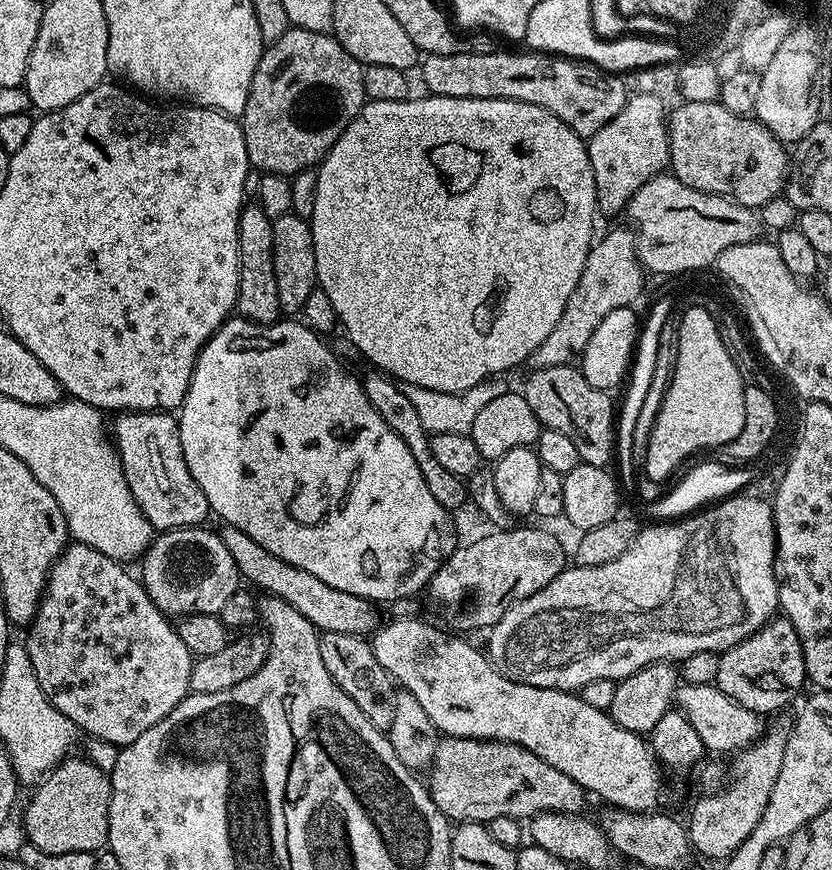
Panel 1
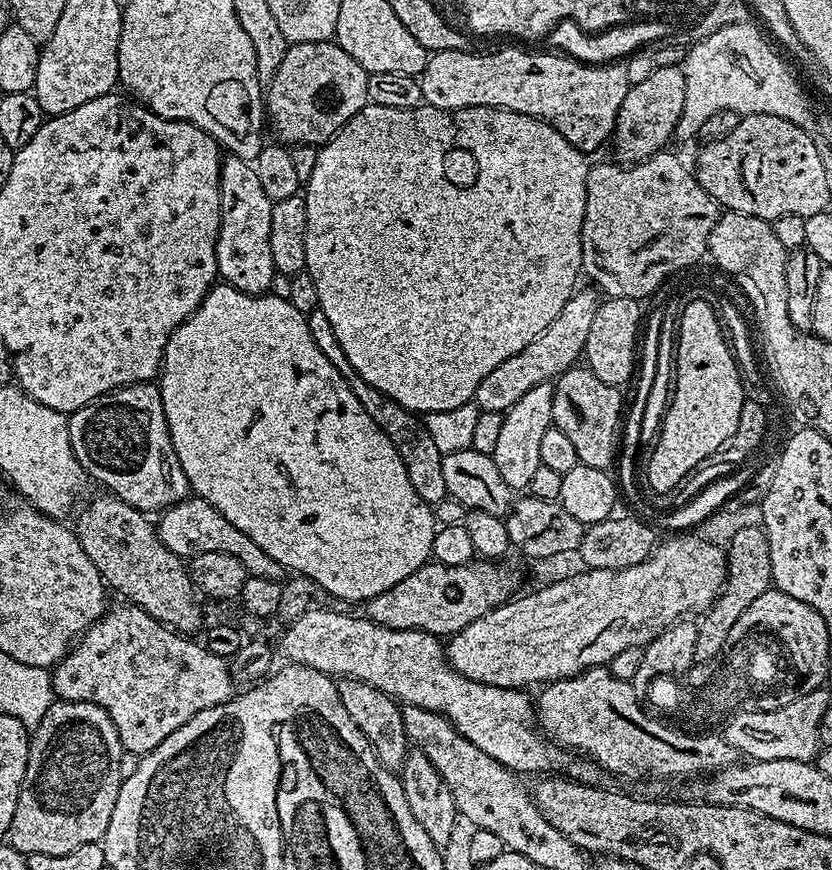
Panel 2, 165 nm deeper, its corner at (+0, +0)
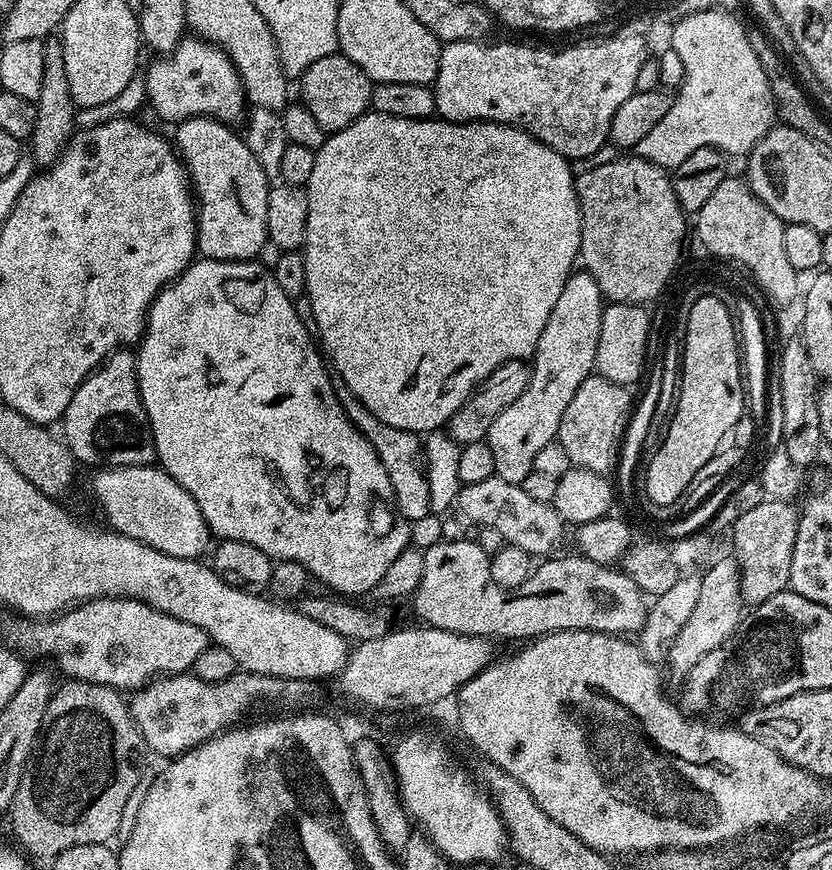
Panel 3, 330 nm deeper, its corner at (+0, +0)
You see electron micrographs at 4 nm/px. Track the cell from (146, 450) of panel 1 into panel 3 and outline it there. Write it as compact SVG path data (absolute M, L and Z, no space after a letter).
M119 348L117 352L111 352L101 362L100 367L86 377L82 386L78 386L78 390L74 390L74 398L70 398L70 406L66 406L62 417L63 424L62 439L81 465L93 464L93 469L96 470L155 465L157 459L154 438L150 430L146 406L142 406L142 398L138 390L136 352L128 348Z

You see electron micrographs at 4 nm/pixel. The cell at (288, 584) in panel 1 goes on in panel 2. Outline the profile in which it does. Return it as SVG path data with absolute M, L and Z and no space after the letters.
M193 495L159 513L158 531L162 542L181 558L191 558L198 554L234 554L234 558L246 566L249 576L279 582L285 579L286 569L281 564L274 562L274 558L270 558L270 554L266 554L262 546L255 544L247 534L242 534L238 526L233 526L226 518L222 518L222 514L201 496Z

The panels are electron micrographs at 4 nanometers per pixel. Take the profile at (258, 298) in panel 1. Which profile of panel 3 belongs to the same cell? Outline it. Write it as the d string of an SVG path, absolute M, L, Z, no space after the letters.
M195 116L175 125L174 147L188 169L190 187L196 210L196 246L201 257L209 260L256 260L264 243L266 230L266 198L270 176L264 172L258 158L251 153L245 137L235 127L209 116Z

